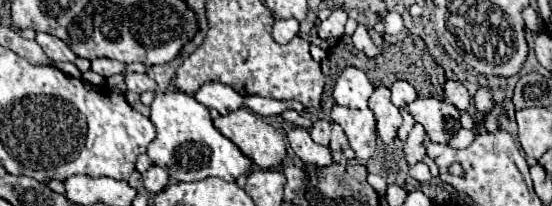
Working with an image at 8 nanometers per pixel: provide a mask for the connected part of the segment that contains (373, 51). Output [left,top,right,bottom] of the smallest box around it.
[352,24,382,58]

